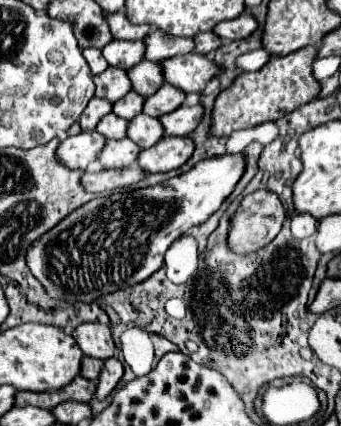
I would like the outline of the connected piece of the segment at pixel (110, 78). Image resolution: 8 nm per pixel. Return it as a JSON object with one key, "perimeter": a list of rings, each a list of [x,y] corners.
{"perimeter":[[[108,66],[102,74],[94,76],[94,84],[96,84],[96,96],[106,98],[108,102],[116,102],[132,90],[132,84],[126,72],[112,66]]]}

